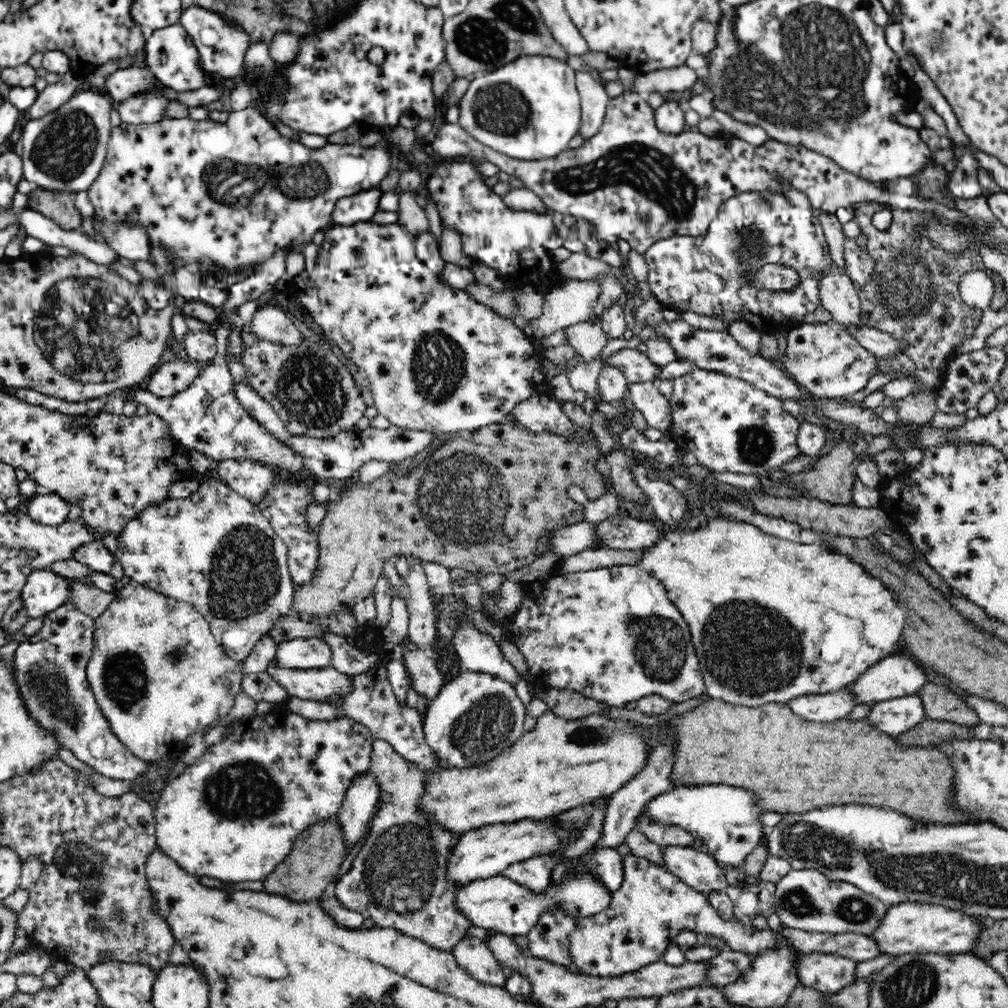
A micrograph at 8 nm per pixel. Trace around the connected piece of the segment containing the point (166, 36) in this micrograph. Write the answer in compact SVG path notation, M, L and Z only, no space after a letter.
M181 22L153 31L147 39L146 50L146 66L170 88L183 92L207 85L206 71L201 70L197 64L200 59L197 46Z

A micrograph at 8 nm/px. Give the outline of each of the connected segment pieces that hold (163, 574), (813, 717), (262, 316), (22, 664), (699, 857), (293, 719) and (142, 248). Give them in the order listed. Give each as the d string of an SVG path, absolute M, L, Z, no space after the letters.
M218 478L209 483L200 484L198 492L191 497L170 499L161 507L147 508L136 520L126 525L124 534L117 541L118 548L115 551L115 556L123 566L123 575L130 577L131 581L142 584L145 588L164 594L166 597L192 604L208 622L209 629L223 647L225 654L240 665L244 664L245 660L250 657L254 646L265 632L271 630L280 617L290 615L296 587L295 584L292 584L293 577L289 572L289 548L286 546L285 540L274 530L273 525L264 516L259 505L248 500L245 496L240 496L233 488L222 483Z
M844 690L821 695L797 696L786 705L803 722L832 723L844 719L852 710L850 695Z
M273 303L257 309L253 314L251 326L257 336L280 344L294 344L302 338L290 315Z
M68 602L43 618L39 632L23 641L16 648L13 660L8 663L12 681L16 682L14 687L18 691L18 697L22 699L24 709L40 730L54 737L58 748L74 754L73 758L80 763L112 780L134 780L148 763L130 752L128 746L115 735L102 706L98 704L87 673L87 666L94 652L94 619Z
M666 844L660 846L663 864L682 882L705 895L710 890L724 891L726 871L699 845Z
M288 708L276 709L274 712L260 714L260 716L254 714L251 718L242 719L241 721L236 720L230 726L226 726L223 736L223 741L220 743L207 746L207 751L193 765L180 768L175 775L167 779L167 784L162 790L153 811L156 819L155 837L159 851L163 855L178 863L180 868L183 868L191 875L196 877L210 876L210 878L228 881L233 884L264 880L280 861L286 859L286 856L291 852L293 842L300 836L301 832L326 819L337 816L352 783L357 778L371 774L374 741L377 739L367 726L355 722L352 718L309 720L300 714L292 713Z
M101 227L101 229L107 238L107 243L119 257L128 258L133 261L146 258L148 242L147 237L141 230L124 228L118 234L111 234L107 228Z

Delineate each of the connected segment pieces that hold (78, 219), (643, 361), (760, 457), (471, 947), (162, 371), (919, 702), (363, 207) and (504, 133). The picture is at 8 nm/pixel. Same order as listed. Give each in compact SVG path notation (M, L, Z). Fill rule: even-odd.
M36 190L34 194L34 200L38 204L32 204L30 208L35 208L53 220L59 228L62 228L65 232L76 232L81 229L82 217L74 206L74 196L68 195L68 193L54 194L52 192L42 192L42 190Z
M624 348L606 356L600 364L600 370L612 367L619 370L627 383L644 383L652 381L657 374L656 365L636 349Z
M690 370L688 374L673 379L669 403L672 409L672 424L664 434L674 441L676 448L692 452L699 464L712 471L753 474L766 478L774 472L780 472L786 464L803 454L797 443L800 425L796 417L784 410L780 399L737 377L714 371Z
M467 935L458 941L451 953L458 966L473 979L485 985L505 988L505 981L501 977L501 963L481 938Z
M188 358L166 360L156 366L146 384L146 391L158 399L169 399L194 384L198 376L204 374L207 362Z
M914 694L874 704L869 708L866 720L872 729L896 737L925 718L923 700Z
M376 188L338 199L330 214L331 225L350 228L352 225L370 221L376 214L380 195L381 191Z
M523 56L513 63L504 65L502 68L498 68L490 74L484 76L476 76L471 80L471 84L467 93L463 99L458 102L458 107L461 110L461 117L459 123L462 127L482 145L494 149L502 155L524 161L542 162L544 160L550 160L563 154L564 151L568 150L570 140L580 134L580 128L582 126L582 100L579 91L576 86L576 75L577 71L572 69L568 63L556 60L554 58L542 57L542 56Z

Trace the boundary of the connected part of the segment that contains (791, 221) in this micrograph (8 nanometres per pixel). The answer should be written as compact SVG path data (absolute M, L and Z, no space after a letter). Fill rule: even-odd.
M762 188L762 190L748 190L748 192L738 192L734 196L728 196L726 200L720 202L718 206L716 216L708 222L709 228L704 235L690 236L690 235L679 235L668 237L665 240L655 241L654 244L645 250L642 254L645 258L646 264L648 265L648 279L649 289L655 294L658 300L663 306L670 306L676 308L681 314L684 312L697 312L700 316L708 316L712 320L720 320L724 324L726 331L729 330L729 326L734 322L744 322L750 327L758 330L758 332L768 334L768 336L776 336L776 334L789 334L792 329L798 328L803 324L804 316L808 314L814 314L822 304L822 289L821 282L831 273L832 267L835 266L832 261L832 254L830 254L830 244L824 236L824 230L820 224L820 220L812 214L811 208L802 209L796 207L788 201L783 195L782 191L778 188ZM767 264L774 264L786 268L790 268L796 271L798 275L798 282L792 286L792 288L780 288L780 290L774 290L773 288L767 288L763 286L757 276L763 266Z

